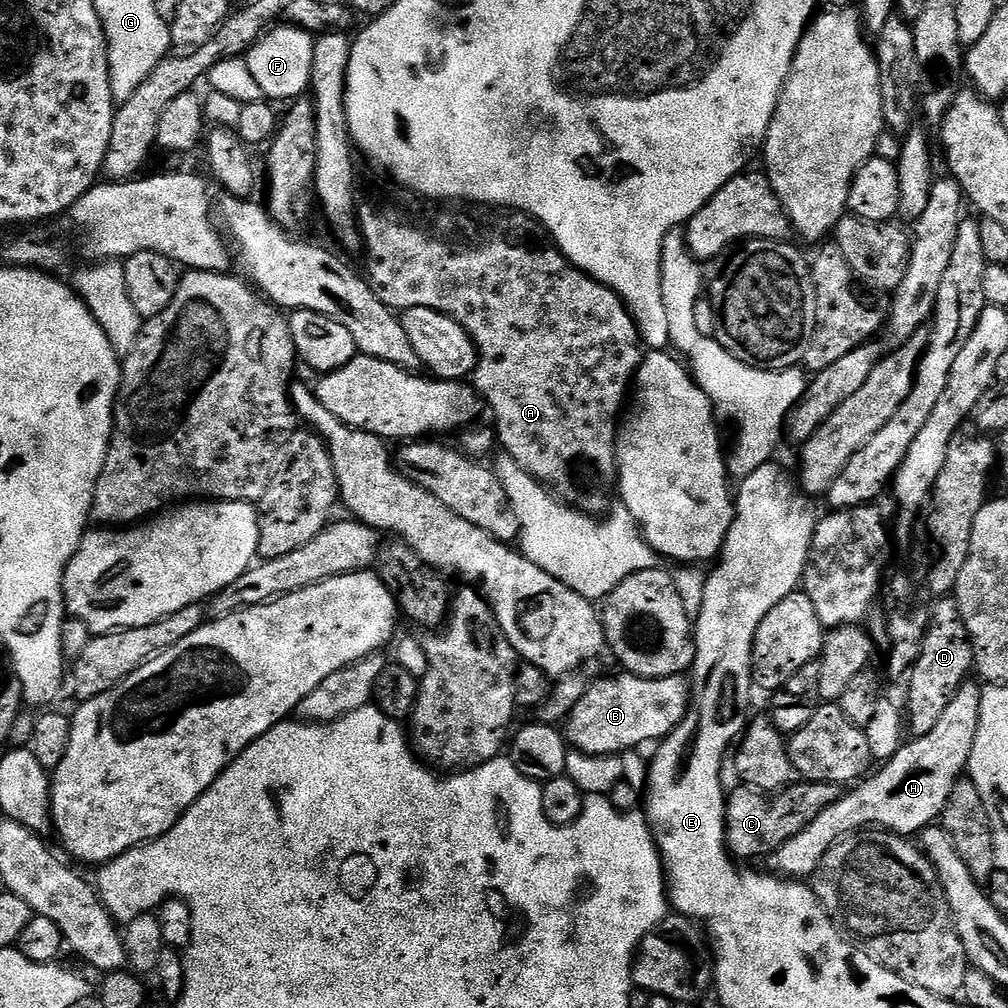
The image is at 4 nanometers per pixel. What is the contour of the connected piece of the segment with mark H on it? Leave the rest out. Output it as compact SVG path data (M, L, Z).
M975 679L965 680L964 685L954 694L954 698L950 698L950 706L946 706L946 711L942 713L942 718L938 718L934 730L930 730L925 736L909 739L886 761L881 767L884 768L881 772L873 771L863 783L849 791L853 791L849 796L848 793L841 795L839 800L823 808L802 831L791 836L785 844L772 849L767 857L767 860L769 859L767 871L780 878L811 877L816 867L823 862L824 855L832 849L833 844L869 826L909 838L915 837L926 828L933 827L939 821L940 811L946 806L946 798L950 798L950 790L954 790L954 786L965 775L968 767L968 759L974 750L974 738L978 734L983 693L984 688Z

